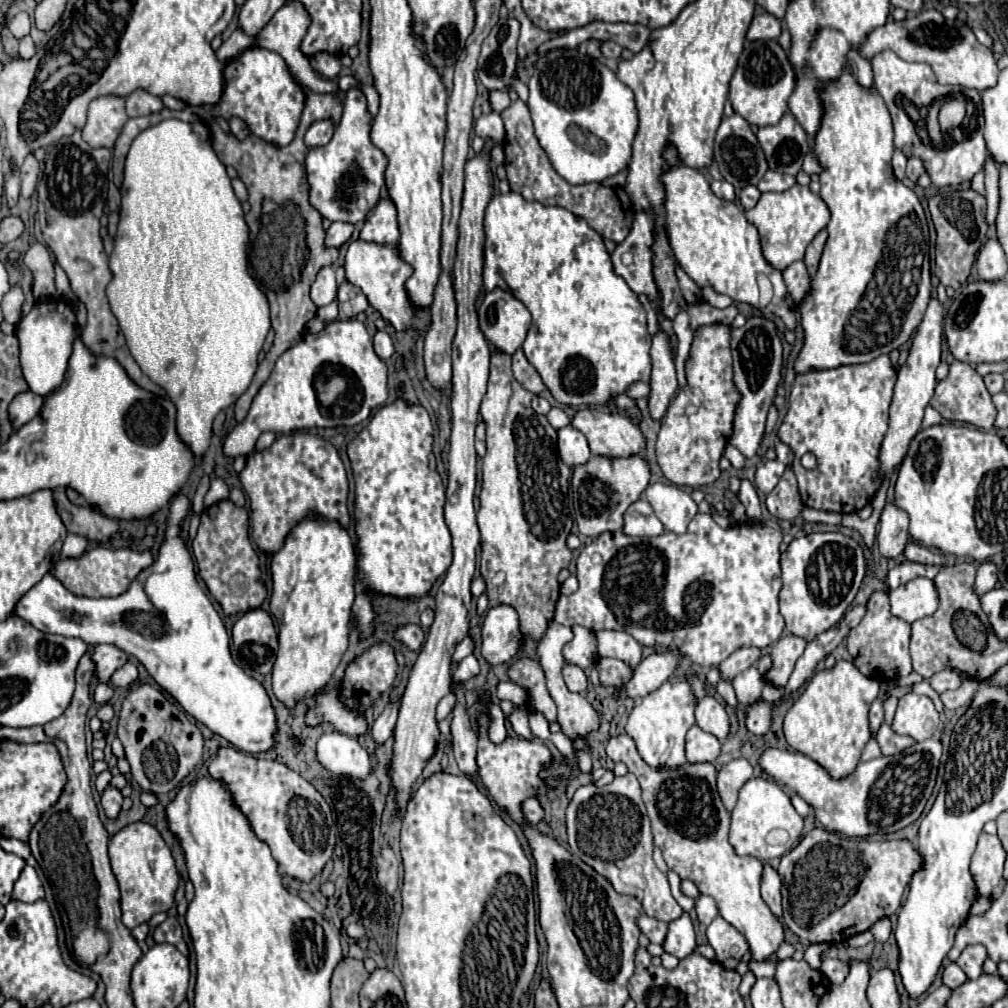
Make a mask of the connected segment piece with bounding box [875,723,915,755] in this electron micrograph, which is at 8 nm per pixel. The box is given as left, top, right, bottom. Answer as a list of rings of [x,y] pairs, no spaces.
[[[887,723],[881,725],[881,729],[877,731],[875,739],[879,741],[879,747],[881,747],[883,755],[895,755],[897,751],[903,751],[905,747],[911,747],[915,743],[915,739],[911,739],[911,737],[897,735]]]

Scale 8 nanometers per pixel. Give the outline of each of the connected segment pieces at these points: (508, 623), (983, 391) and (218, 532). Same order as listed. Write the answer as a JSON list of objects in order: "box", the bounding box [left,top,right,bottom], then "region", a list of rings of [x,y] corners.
[{"box":[481,605,523,665],"region":[[[509,605],[491,607],[485,615],[481,637],[481,655],[489,661],[489,665],[507,663],[517,657],[523,645],[523,637],[519,633],[519,617],[515,609]]]},{"box":[931,361,997,431],"region":[[[953,361],[947,379],[937,383],[935,395],[931,399],[931,407],[937,409],[941,413],[941,417],[947,421],[971,423],[971,425],[985,429],[985,431],[989,431],[993,427],[995,415],[997,415],[997,409],[995,409],[991,395],[983,383],[983,377],[975,371],[975,365],[969,365],[963,361]]]},{"box":[193,499,267,615],"region":[[[229,499],[201,513],[201,525],[193,539],[193,555],[209,593],[221,603],[227,615],[255,609],[267,597],[267,589],[259,581],[259,559],[249,541],[249,515]]]}]

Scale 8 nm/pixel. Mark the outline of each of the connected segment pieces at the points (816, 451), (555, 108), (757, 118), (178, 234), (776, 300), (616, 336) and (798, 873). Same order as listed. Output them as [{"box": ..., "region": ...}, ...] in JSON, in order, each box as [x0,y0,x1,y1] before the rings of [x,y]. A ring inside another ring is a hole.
[{"box":[779,355,897,513],"region":[[[881,355],[877,359],[873,359],[871,363],[865,363],[865,365],[849,365],[849,367],[839,367],[839,369],[827,369],[827,371],[811,371],[807,375],[797,375],[795,379],[795,385],[791,389],[791,395],[789,395],[789,409],[787,409],[787,415],[779,427],[779,437],[783,443],[787,443],[791,447],[791,451],[795,453],[795,461],[793,461],[793,471],[797,475],[797,481],[799,481],[799,493],[801,493],[801,499],[807,507],[813,507],[813,509],[823,509],[823,511],[835,511],[835,513],[853,513],[853,511],[859,511],[863,509],[875,495],[875,491],[879,489],[881,481],[877,477],[877,465],[879,465],[879,447],[881,447],[881,441],[887,433],[887,423],[889,423],[889,405],[891,405],[891,397],[893,397],[893,387],[895,387],[895,381],[897,381],[897,371],[895,367],[891,365],[891,359],[889,355]],[[805,453],[813,453],[819,461],[819,467],[813,469],[813,471],[807,471],[803,469],[801,465],[801,457]]]},{"box":[529,49,639,185],"region":[[[555,49],[533,67],[529,81],[529,111],[533,117],[535,135],[549,155],[555,171],[571,185],[601,183],[631,163],[633,139],[637,135],[639,119],[633,91],[617,79],[617,75],[601,61],[581,55],[577,49]]]},{"box":[729,41,795,127],"region":[[[753,41],[747,43],[739,67],[729,83],[729,101],[749,125],[767,127],[777,125],[779,119],[787,113],[787,99],[795,87],[795,71],[787,59],[787,53],[777,41]]]},{"box":[107,119,271,457],"region":[[[165,119],[153,127],[147,127],[145,131],[141,131],[133,139],[131,149],[129,149],[127,159],[125,159],[119,227],[117,227],[117,235],[115,235],[115,249],[111,253],[113,279],[107,287],[107,299],[109,299],[113,315],[119,321],[119,327],[125,335],[125,341],[127,341],[127,347],[129,347],[133,359],[137,361],[141,371],[149,379],[157,381],[157,385],[161,385],[167,391],[167,395],[171,397],[171,401],[175,403],[175,407],[177,407],[177,433],[179,433],[179,439],[193,453],[193,457],[201,457],[207,451],[207,447],[211,443],[211,425],[213,425],[215,415],[221,409],[231,407],[251,385],[255,369],[257,369],[257,355],[263,347],[263,341],[265,341],[269,329],[271,329],[267,297],[261,293],[261,289],[255,285],[253,277],[247,271],[247,243],[249,243],[249,231],[247,231],[247,225],[243,219],[241,203],[233,193],[231,179],[227,175],[225,165],[219,161],[217,153],[213,151],[211,133],[209,133],[209,127],[205,123],[197,121],[197,127],[195,127],[195,123],[185,123],[181,119]]]},{"box":[663,147,795,329],"region":[[[667,147],[665,159],[675,167],[663,175],[665,195],[667,195],[665,199],[667,235],[681,269],[685,269],[685,273],[699,287],[713,287],[717,293],[729,295],[733,301],[743,301],[753,307],[759,305],[757,275],[759,273],[767,275],[775,291],[769,311],[771,315],[779,317],[789,329],[793,329],[795,311],[789,305],[787,287],[783,283],[781,271],[773,269],[765,261],[761,251],[759,231],[745,219],[745,211],[731,201],[715,197],[701,171],[677,165],[677,153],[673,147]]]},{"box":[483,193,651,407],"region":[[[497,193],[485,211],[483,253],[483,289],[509,285],[533,315],[533,327],[527,333],[523,351],[527,361],[537,369],[551,395],[571,407],[603,405],[613,395],[625,393],[635,381],[649,381],[651,375],[651,335],[647,331],[645,309],[627,283],[613,273],[611,257],[603,239],[585,219],[579,219],[563,207],[547,207],[527,201],[521,193]]]},{"box":[779,827,925,943],"region":[[[825,827],[811,829],[801,843],[781,857],[779,877],[783,881],[783,923],[787,929],[809,943],[839,943],[847,937],[867,931],[877,919],[891,917],[903,899],[903,891],[911,877],[925,865],[923,855],[909,839],[871,841],[871,839],[847,839],[841,833],[827,831]]]}]

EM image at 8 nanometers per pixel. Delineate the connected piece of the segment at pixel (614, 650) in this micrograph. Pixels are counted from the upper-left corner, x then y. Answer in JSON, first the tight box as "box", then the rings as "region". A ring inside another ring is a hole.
{"box":[597,631,641,667],"region":[[[597,631],[599,657],[615,657],[635,667],[641,661],[641,645],[625,631]]]}

